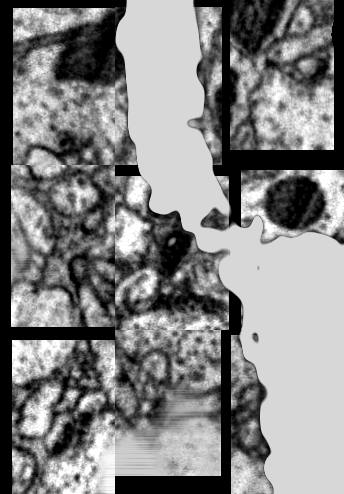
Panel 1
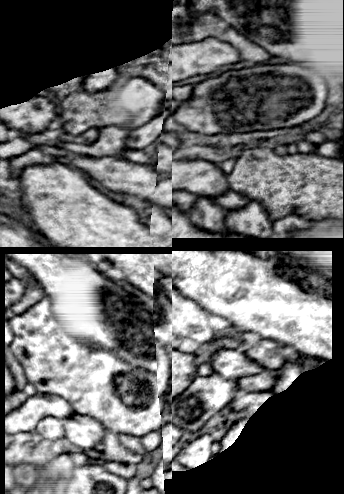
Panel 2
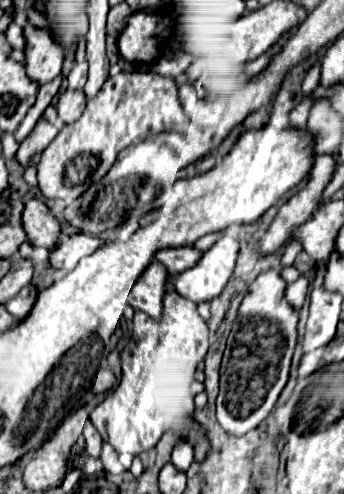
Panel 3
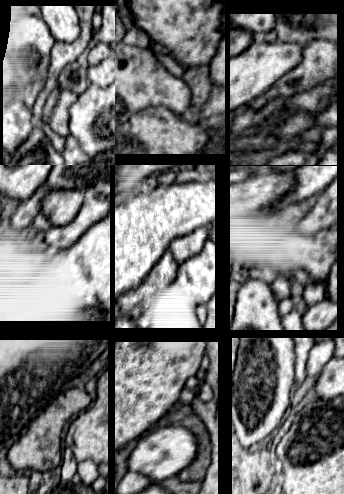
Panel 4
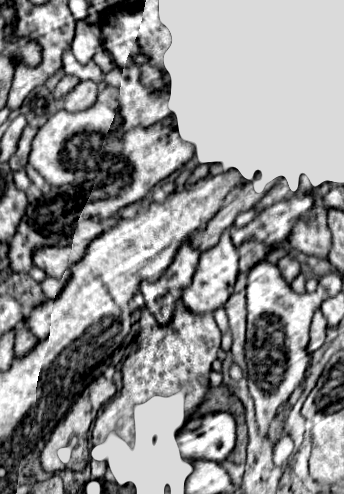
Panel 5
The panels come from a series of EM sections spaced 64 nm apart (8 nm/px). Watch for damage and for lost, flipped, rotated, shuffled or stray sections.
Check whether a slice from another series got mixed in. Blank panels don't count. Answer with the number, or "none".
1

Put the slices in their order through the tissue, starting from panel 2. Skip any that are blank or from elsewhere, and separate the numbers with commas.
2, 3, 4, 5

